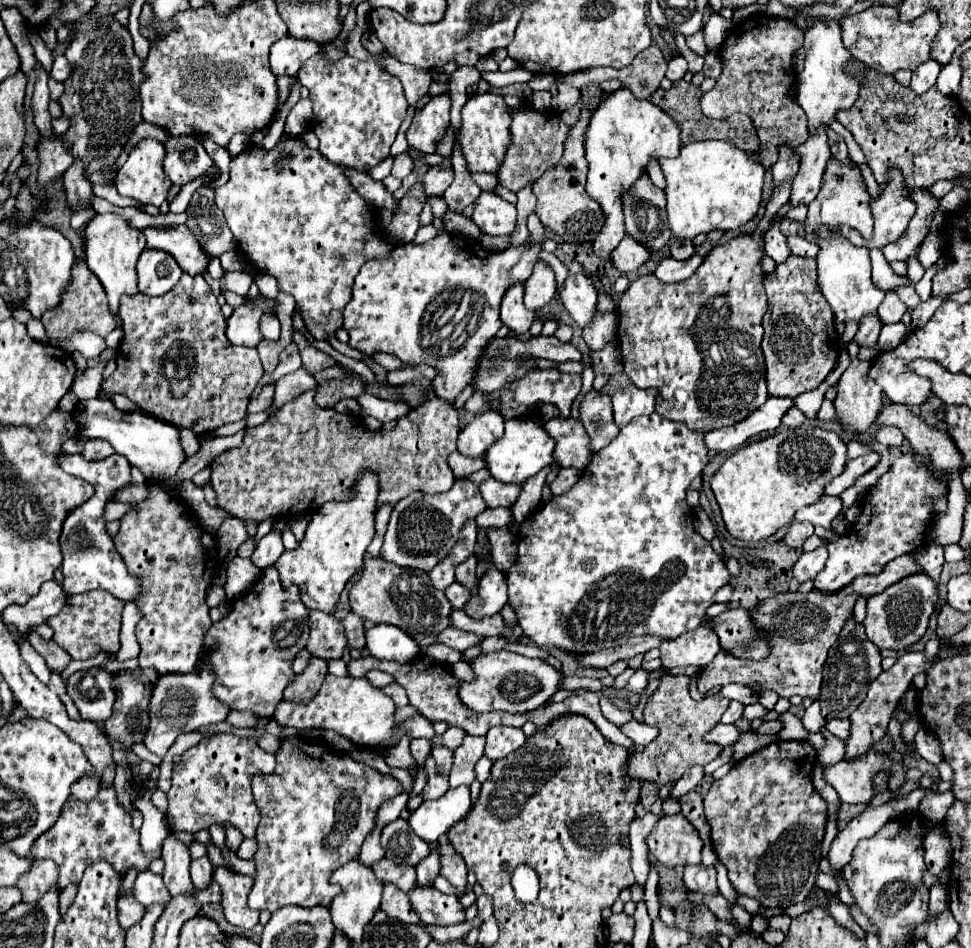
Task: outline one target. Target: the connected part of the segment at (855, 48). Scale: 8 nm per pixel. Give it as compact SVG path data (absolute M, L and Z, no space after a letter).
M889 5L871 7L859 15L843 19L843 23L841 23L845 49L849 49L849 53L855 59L867 63L869 67L877 69L883 75L893 75L897 69L913 71L923 61L931 59L929 49L931 49L931 41L935 39L937 29L939 29L937 13L929 11L929 13L923 13L921 17L917 17L915 21L903 23L897 15L897 9L889 7Z

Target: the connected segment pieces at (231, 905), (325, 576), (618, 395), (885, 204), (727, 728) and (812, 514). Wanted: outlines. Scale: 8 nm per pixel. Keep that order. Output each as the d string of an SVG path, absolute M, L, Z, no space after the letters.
M225 867L215 871L215 879L223 889L223 911L227 921L241 929L253 929L259 923L259 913L247 907L247 893L253 887L253 879L247 875L229 873Z
M365 471L357 483L355 497L339 503L325 503L313 515L303 543L299 543L299 547L293 551L285 551L277 559L275 569L279 571L281 585L285 589L297 585L301 601L307 609L333 613L347 581L361 571L365 549L375 535L377 491L377 475Z
M625 373L609 375L609 381L601 389L601 395L611 397L613 417L619 427L627 425L633 417L649 415L655 411L657 389L637 389Z
M891 169L891 183L883 185L883 193L879 199L871 201L871 211L875 219L875 231L871 239L863 239L853 229L841 229L853 245L867 247L867 249L883 249L889 243L895 243L907 229L913 213L915 203L909 199L909 189L905 187L899 169Z
M717 725L717 727L713 727L707 735L705 735L705 741L713 741L713 743L717 743L717 745L721 745L721 747L727 747L727 745L731 745L731 743L735 743L737 739L739 739L739 729L735 727L735 725Z
M821 495L815 505L803 507L795 513L795 521L809 521L815 527L821 525L825 529L831 529L831 521L837 517L837 497Z

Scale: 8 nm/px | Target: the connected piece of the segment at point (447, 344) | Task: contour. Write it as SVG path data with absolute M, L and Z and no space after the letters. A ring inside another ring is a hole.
M451 233L437 235L425 243L405 243L393 247L385 261L369 259L355 277L353 297L343 311L343 329L349 333L349 345L365 357L375 353L391 353L407 363L427 363L437 371L433 381L437 397L455 401L455 397L473 383L473 369L485 351L485 345L501 329L499 307L505 291L515 283L525 283L537 263L541 245L509 247L505 251L487 251L477 241L455 237Z

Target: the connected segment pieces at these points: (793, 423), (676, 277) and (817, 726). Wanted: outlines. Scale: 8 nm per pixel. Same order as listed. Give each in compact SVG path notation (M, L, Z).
M797 407L789 409L789 411L783 415L783 427L789 427L789 429L799 427L803 421L805 421L805 415L803 415Z
M693 255L685 261L677 261L673 257L669 259L663 259L657 269L655 269L655 277L663 283L675 283L675 281L685 281L687 277L691 277L695 273L695 269L703 263L703 257L701 255Z
M815 701L811 707L807 707L805 709L805 713L801 721L807 732L819 732L820 729L825 726L825 721L823 721L823 717L821 717L819 703L817 703L817 701Z

